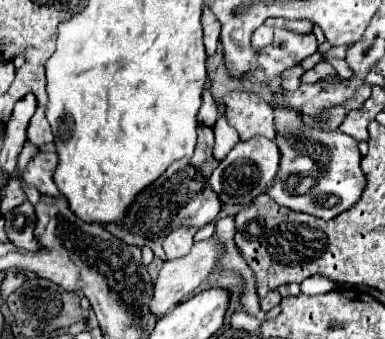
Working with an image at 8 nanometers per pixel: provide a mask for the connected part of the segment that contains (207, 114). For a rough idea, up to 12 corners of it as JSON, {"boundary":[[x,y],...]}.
{"boundary":[[211,81],[205,83],[199,124],[213,126],[219,118],[219,104],[209,94]]}

